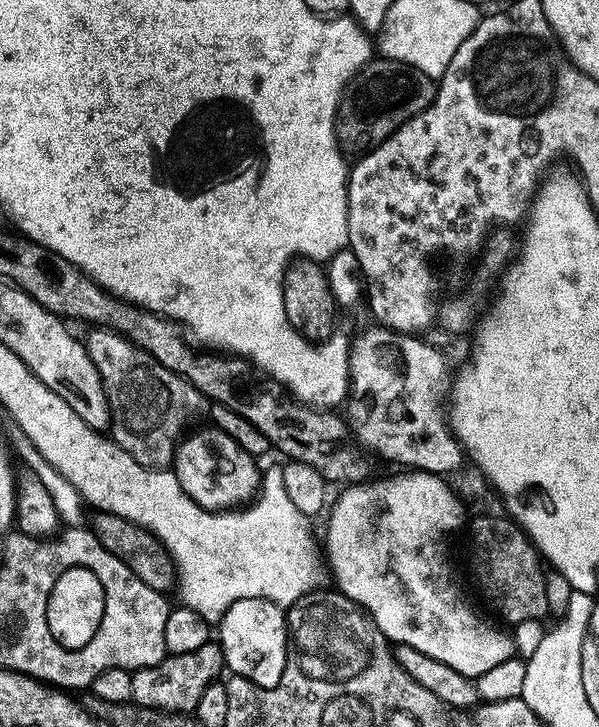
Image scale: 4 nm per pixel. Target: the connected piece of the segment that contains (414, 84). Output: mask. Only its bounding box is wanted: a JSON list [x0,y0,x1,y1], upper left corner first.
[336,59,437,154]

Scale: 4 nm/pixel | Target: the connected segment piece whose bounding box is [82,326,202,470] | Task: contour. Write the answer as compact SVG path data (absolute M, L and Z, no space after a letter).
M99 326L89 332L92 333L83 337L82 343L100 375L108 399L110 438L143 468L167 469L178 441L185 435L184 427L195 418L202 405L200 392L124 336Z

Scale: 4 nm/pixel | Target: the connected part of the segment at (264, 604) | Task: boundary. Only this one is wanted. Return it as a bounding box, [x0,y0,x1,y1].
[218,598,289,688]

